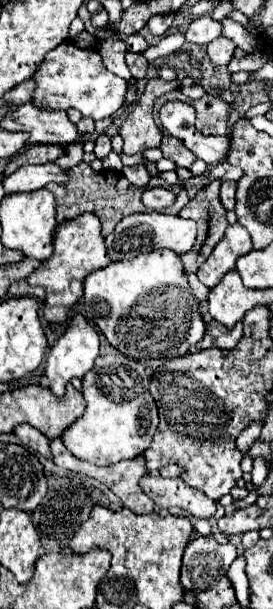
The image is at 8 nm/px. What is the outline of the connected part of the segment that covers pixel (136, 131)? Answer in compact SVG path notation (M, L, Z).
M152 77L146 83L144 93L140 95L140 99L136 99L128 117L118 127L118 135L124 139L126 155L136 155L148 147L160 147L162 143L162 131L152 119L152 107L156 97L160 95L160 91L156 91L154 87L182 87L182 81L164 81L160 77Z

